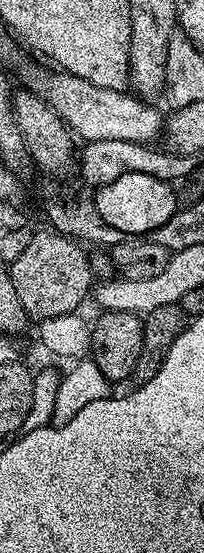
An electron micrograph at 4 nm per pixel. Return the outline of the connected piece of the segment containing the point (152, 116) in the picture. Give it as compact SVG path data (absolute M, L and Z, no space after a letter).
M31 65L23 77L22 84L42 101L49 103L49 107L53 107L53 111L57 111L57 115L61 115L61 119L76 138L82 139L84 142L121 139L122 141L151 143L154 142L151 140L158 133L160 136L164 132L164 114L159 114L151 106L154 104L148 103L123 89L93 87L93 83L75 77L71 73L51 72L55 73L46 73L41 66Z

